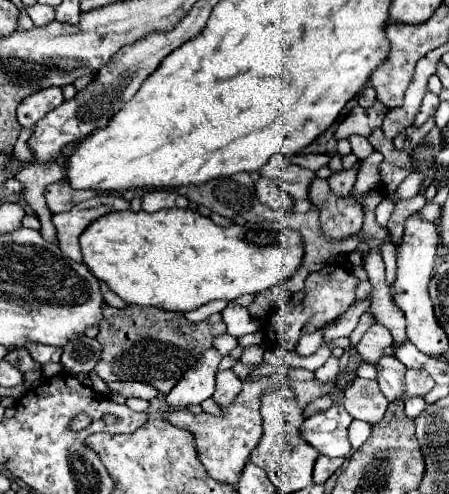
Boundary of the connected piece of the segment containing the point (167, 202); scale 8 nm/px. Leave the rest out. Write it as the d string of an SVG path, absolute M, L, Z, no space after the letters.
M150 191L150 193L144 193L144 197L142 197L142 209L148 213L160 211L160 209L170 209L170 207L186 209L188 199L184 199L182 195L178 195L174 191Z

